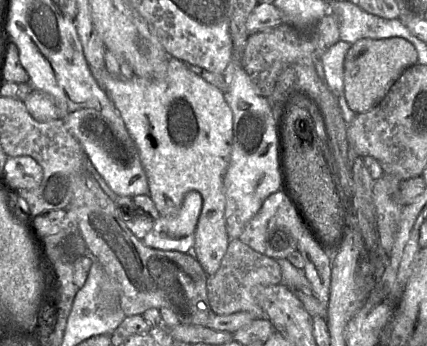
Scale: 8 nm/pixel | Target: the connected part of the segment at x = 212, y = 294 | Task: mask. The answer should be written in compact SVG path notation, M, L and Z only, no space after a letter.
M230 239L227 251L219 269L207 281L207 295L213 313L225 316L238 312L249 312L256 318L263 318L263 311L253 295L258 286L278 285L281 271L277 262L265 256L240 240Z

